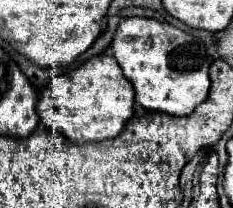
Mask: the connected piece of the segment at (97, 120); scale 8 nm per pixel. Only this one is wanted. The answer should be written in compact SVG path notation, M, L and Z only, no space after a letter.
M99 54L69 74L53 76L39 98L37 112L45 128L61 132L71 142L103 142L119 136L133 116L133 86L113 56Z

